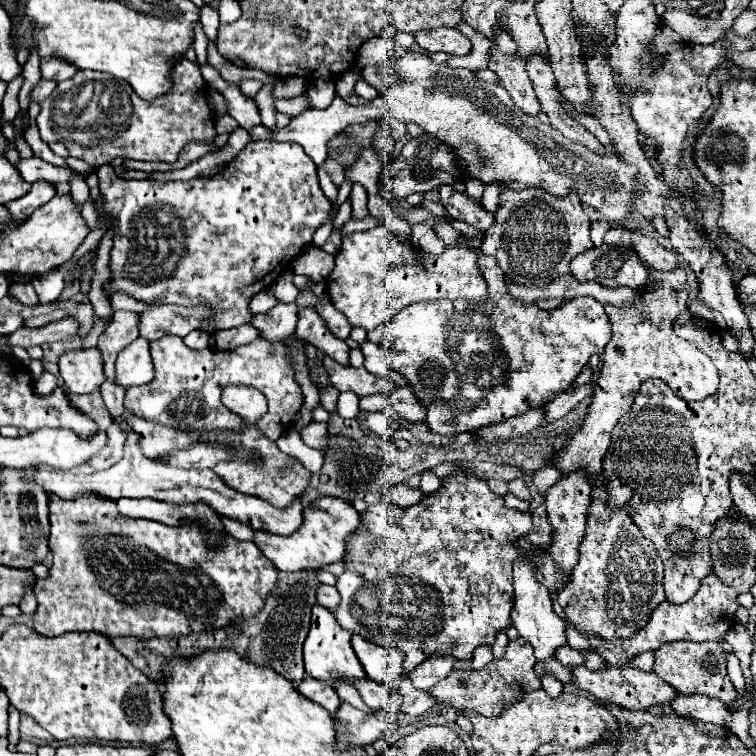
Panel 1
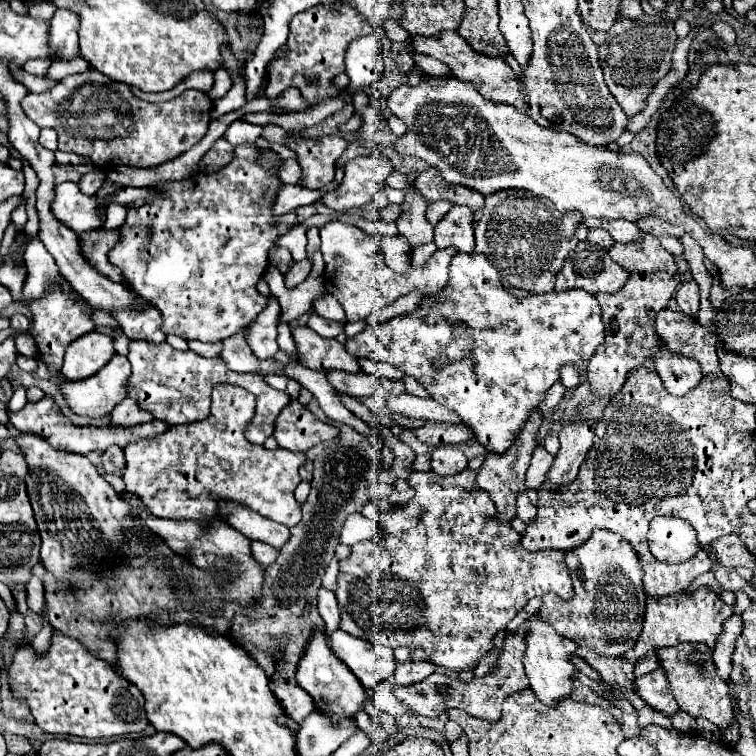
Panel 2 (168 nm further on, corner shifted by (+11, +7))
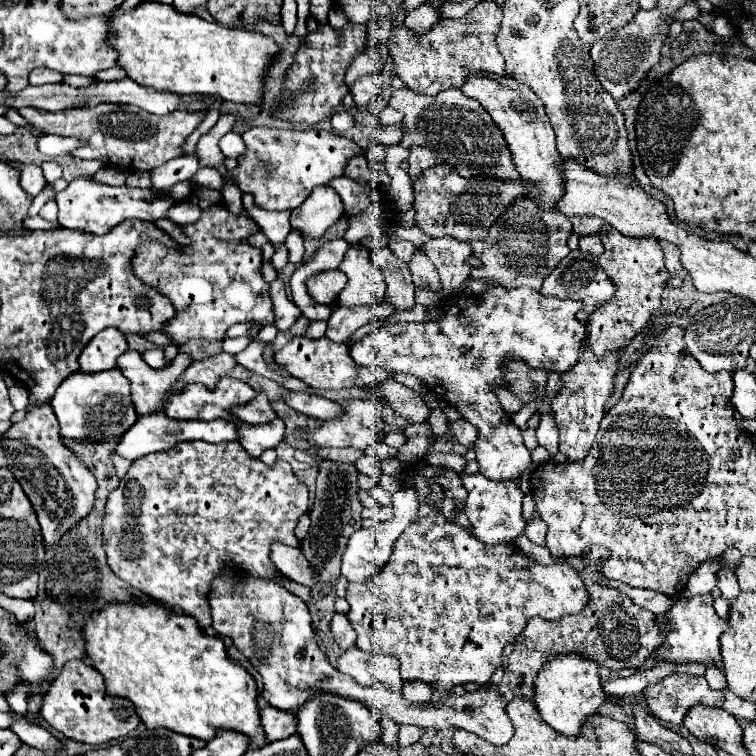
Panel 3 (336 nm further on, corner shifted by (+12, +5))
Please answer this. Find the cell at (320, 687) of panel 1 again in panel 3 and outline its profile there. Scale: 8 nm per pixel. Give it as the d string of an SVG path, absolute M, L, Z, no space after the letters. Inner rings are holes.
M266 706L260 712L260 718L262 718L262 728L266 732L266 738L270 742L288 738L288 736L292 736L296 732L298 720L296 720L296 716L292 716L292 712L280 712L278 708Z

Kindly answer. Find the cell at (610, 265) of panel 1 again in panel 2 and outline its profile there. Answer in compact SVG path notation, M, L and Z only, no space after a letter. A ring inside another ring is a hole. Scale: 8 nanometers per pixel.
M585 240L579 242L573 254L565 260L553 290L563 292L581 288L593 296L597 292L613 294L625 286L627 276L629 274L625 274L625 270L609 258L607 250L601 250L601 246L593 246Z

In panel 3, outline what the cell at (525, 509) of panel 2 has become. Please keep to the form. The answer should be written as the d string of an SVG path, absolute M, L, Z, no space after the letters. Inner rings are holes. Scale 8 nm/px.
M534 516L534 518L530 518L528 522L526 522L526 530L524 530L524 534L532 540L532 542L536 542L536 544L544 544L544 538L546 538L546 524L538 518L538 516Z

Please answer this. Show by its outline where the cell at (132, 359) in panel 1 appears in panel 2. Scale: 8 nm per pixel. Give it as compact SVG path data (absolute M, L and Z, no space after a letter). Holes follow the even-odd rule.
M115 354L109 360L109 366L103 366L93 378L77 380L77 382L63 382L59 386L63 398L67 400L69 408L79 414L79 416L89 416L89 418L109 418L113 408L127 398L127 388L129 388L129 374L131 374L131 364L125 356Z

